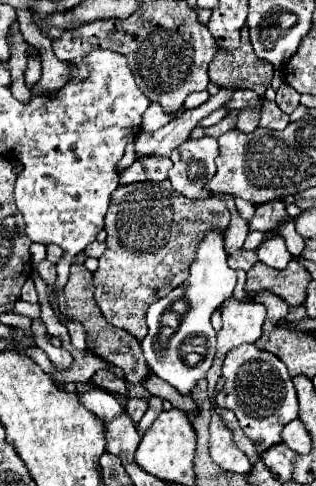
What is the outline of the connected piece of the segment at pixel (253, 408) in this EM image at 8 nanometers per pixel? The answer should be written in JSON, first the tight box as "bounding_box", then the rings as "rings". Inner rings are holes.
{"bounding_box":[215,344,299,454],"rings":[[[241,344],[239,348],[227,352],[221,376],[225,380],[225,386],[217,394],[215,402],[235,412],[243,432],[253,440],[257,452],[261,454],[269,446],[281,442],[283,426],[295,420],[299,412],[297,394],[285,364],[277,356],[259,350],[255,344]]]}

